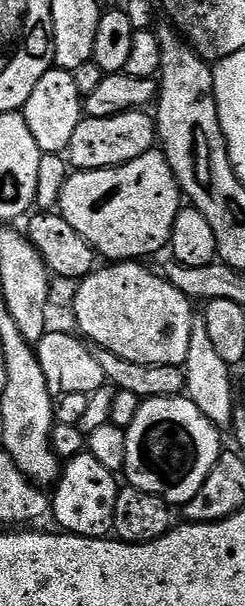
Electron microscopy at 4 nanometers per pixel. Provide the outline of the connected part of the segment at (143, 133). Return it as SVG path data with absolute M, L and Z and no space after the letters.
M142 109L125 111L112 117L84 116L73 139L69 143L66 156L72 170L112 169L129 163L141 155L152 152L157 145L157 126L154 116Z

